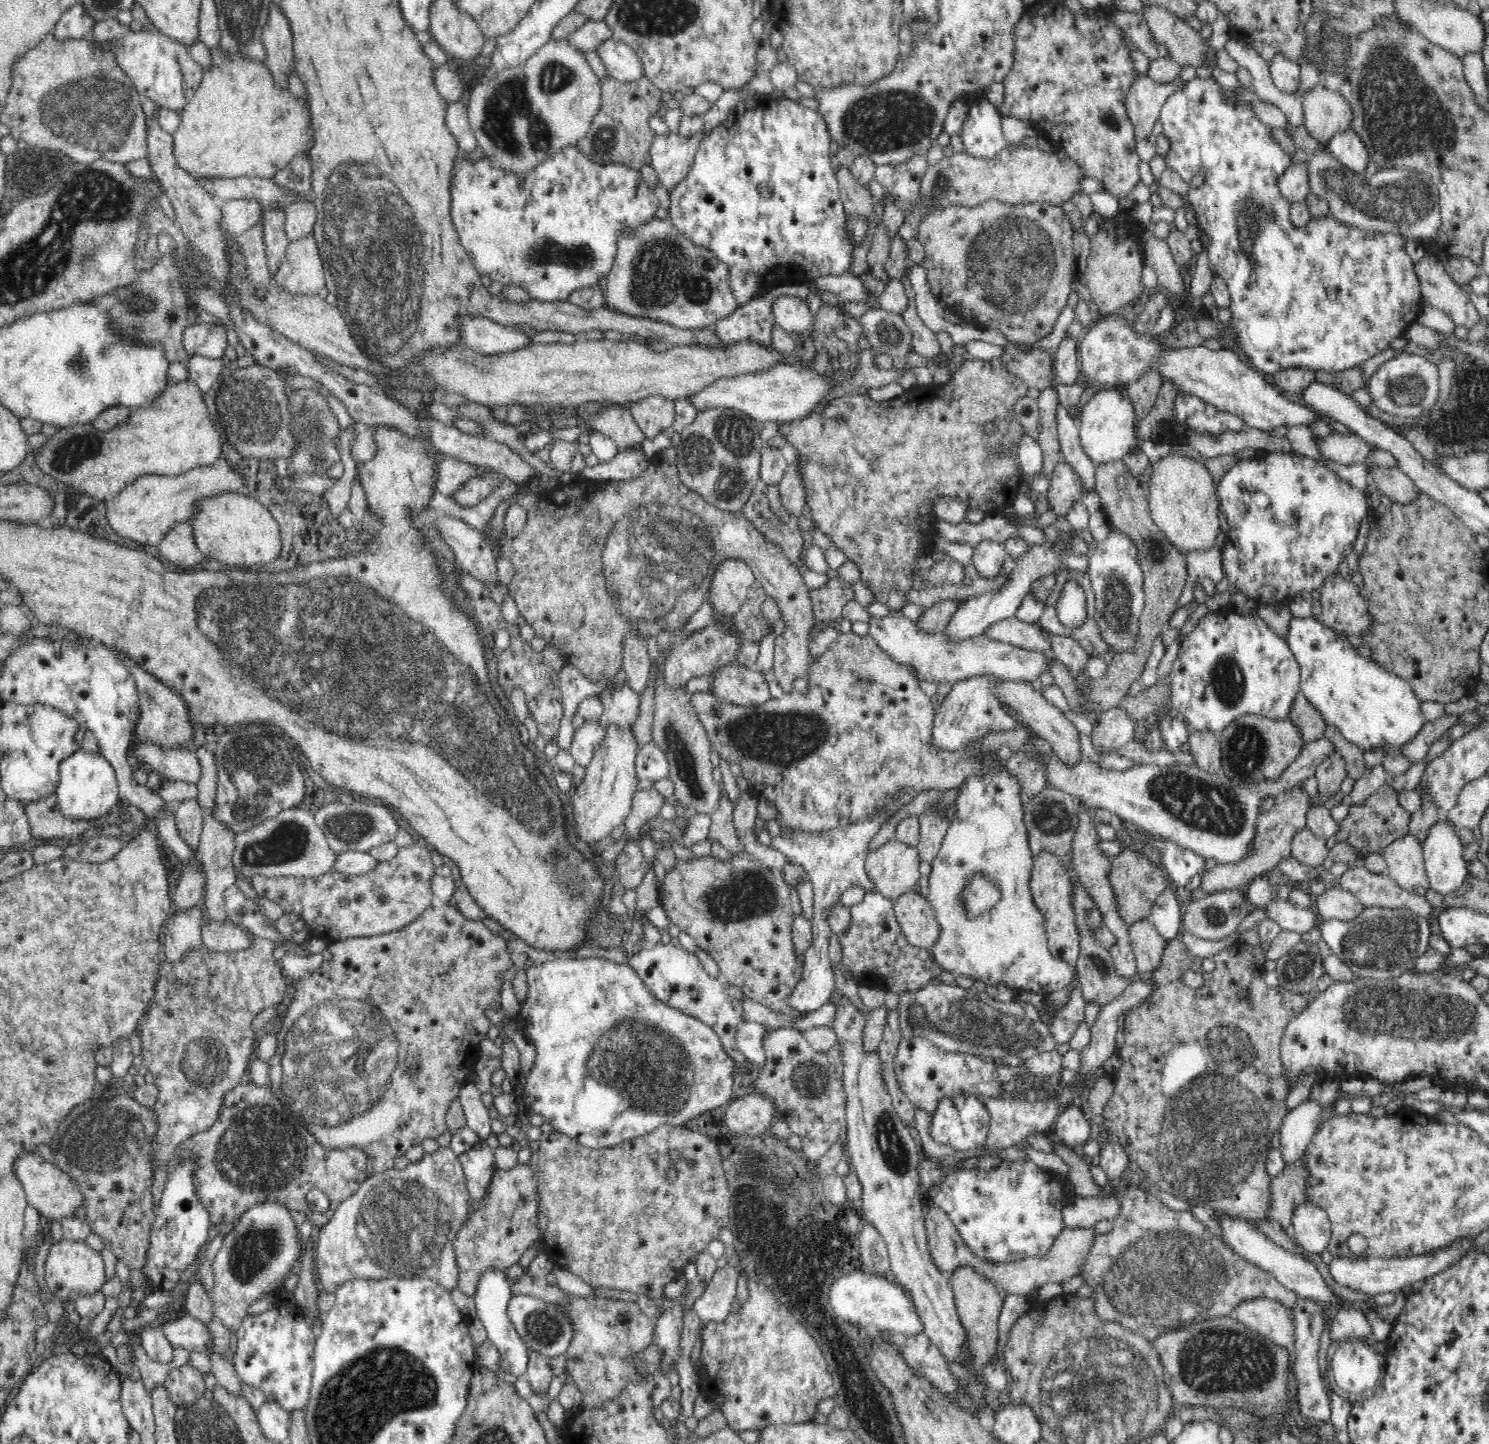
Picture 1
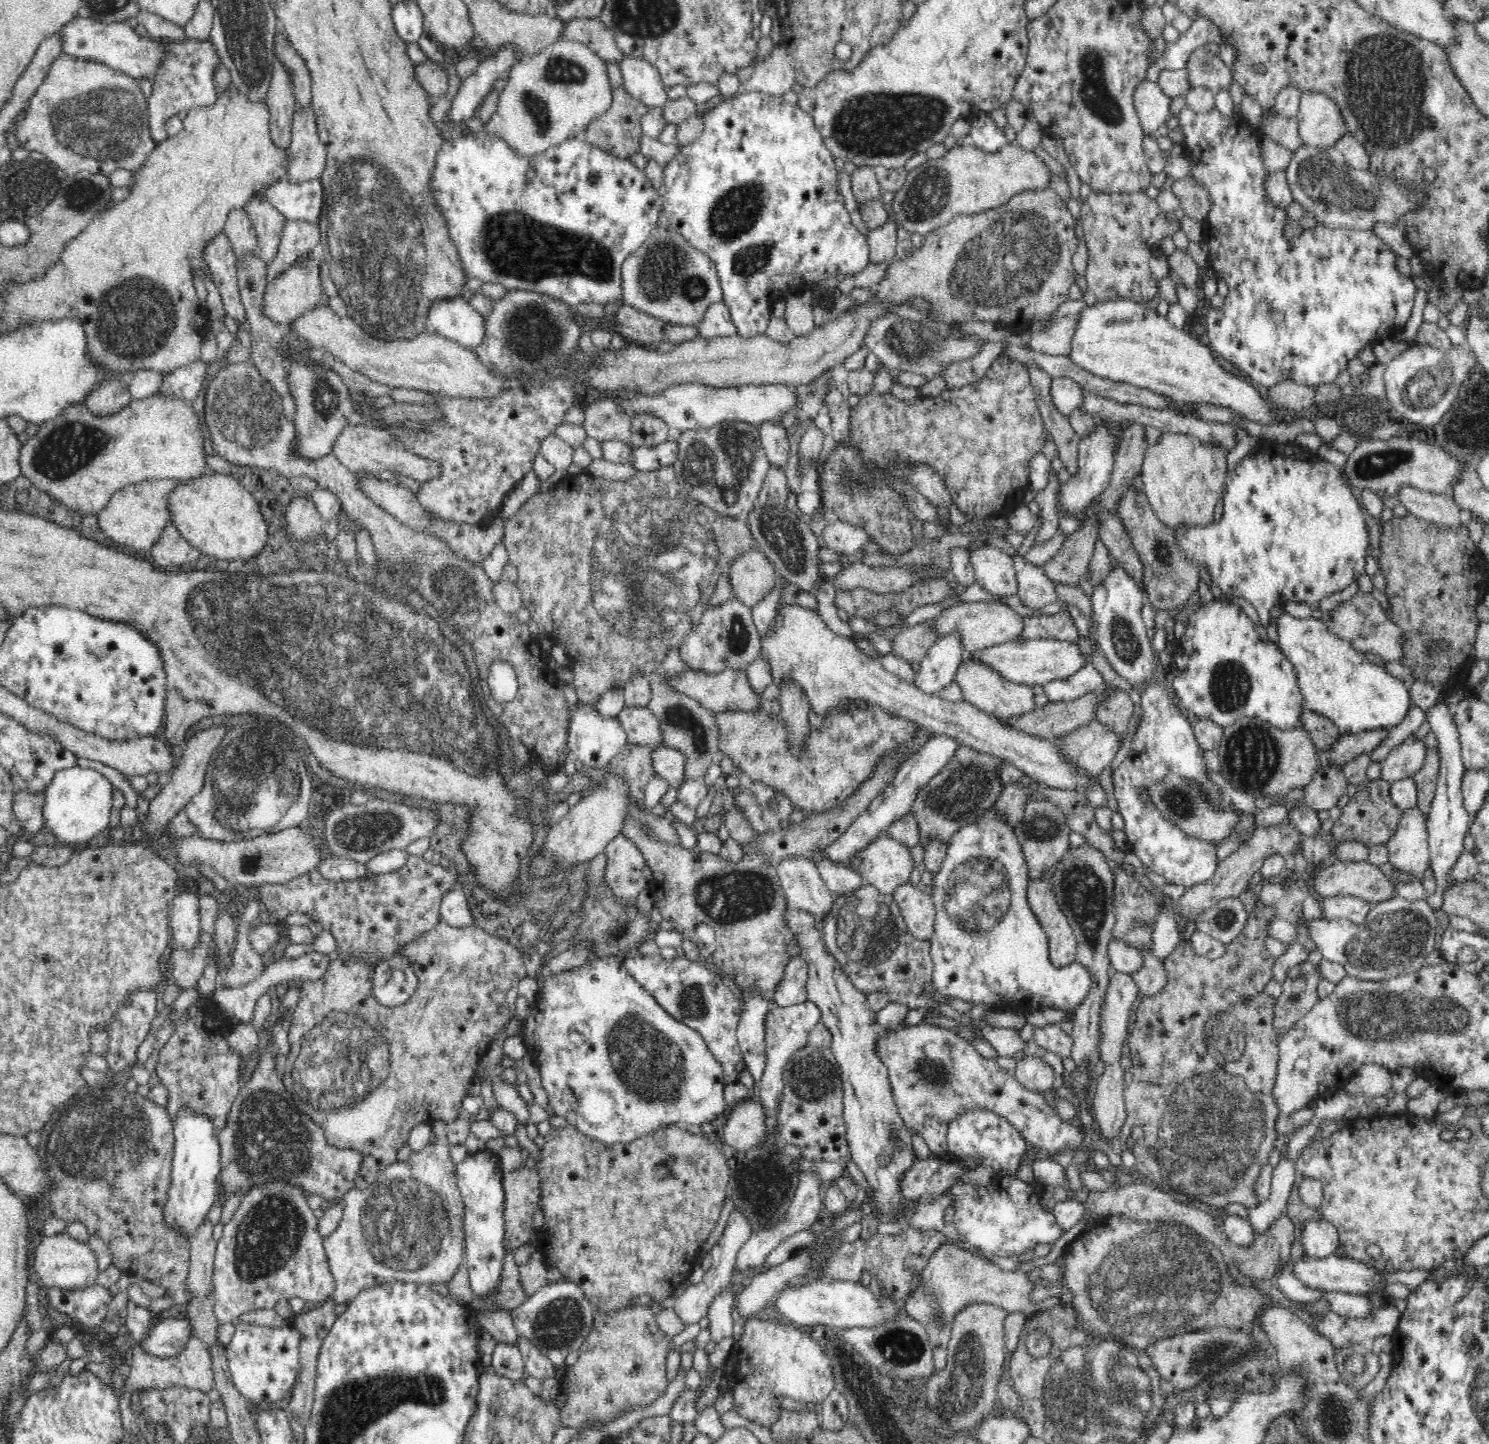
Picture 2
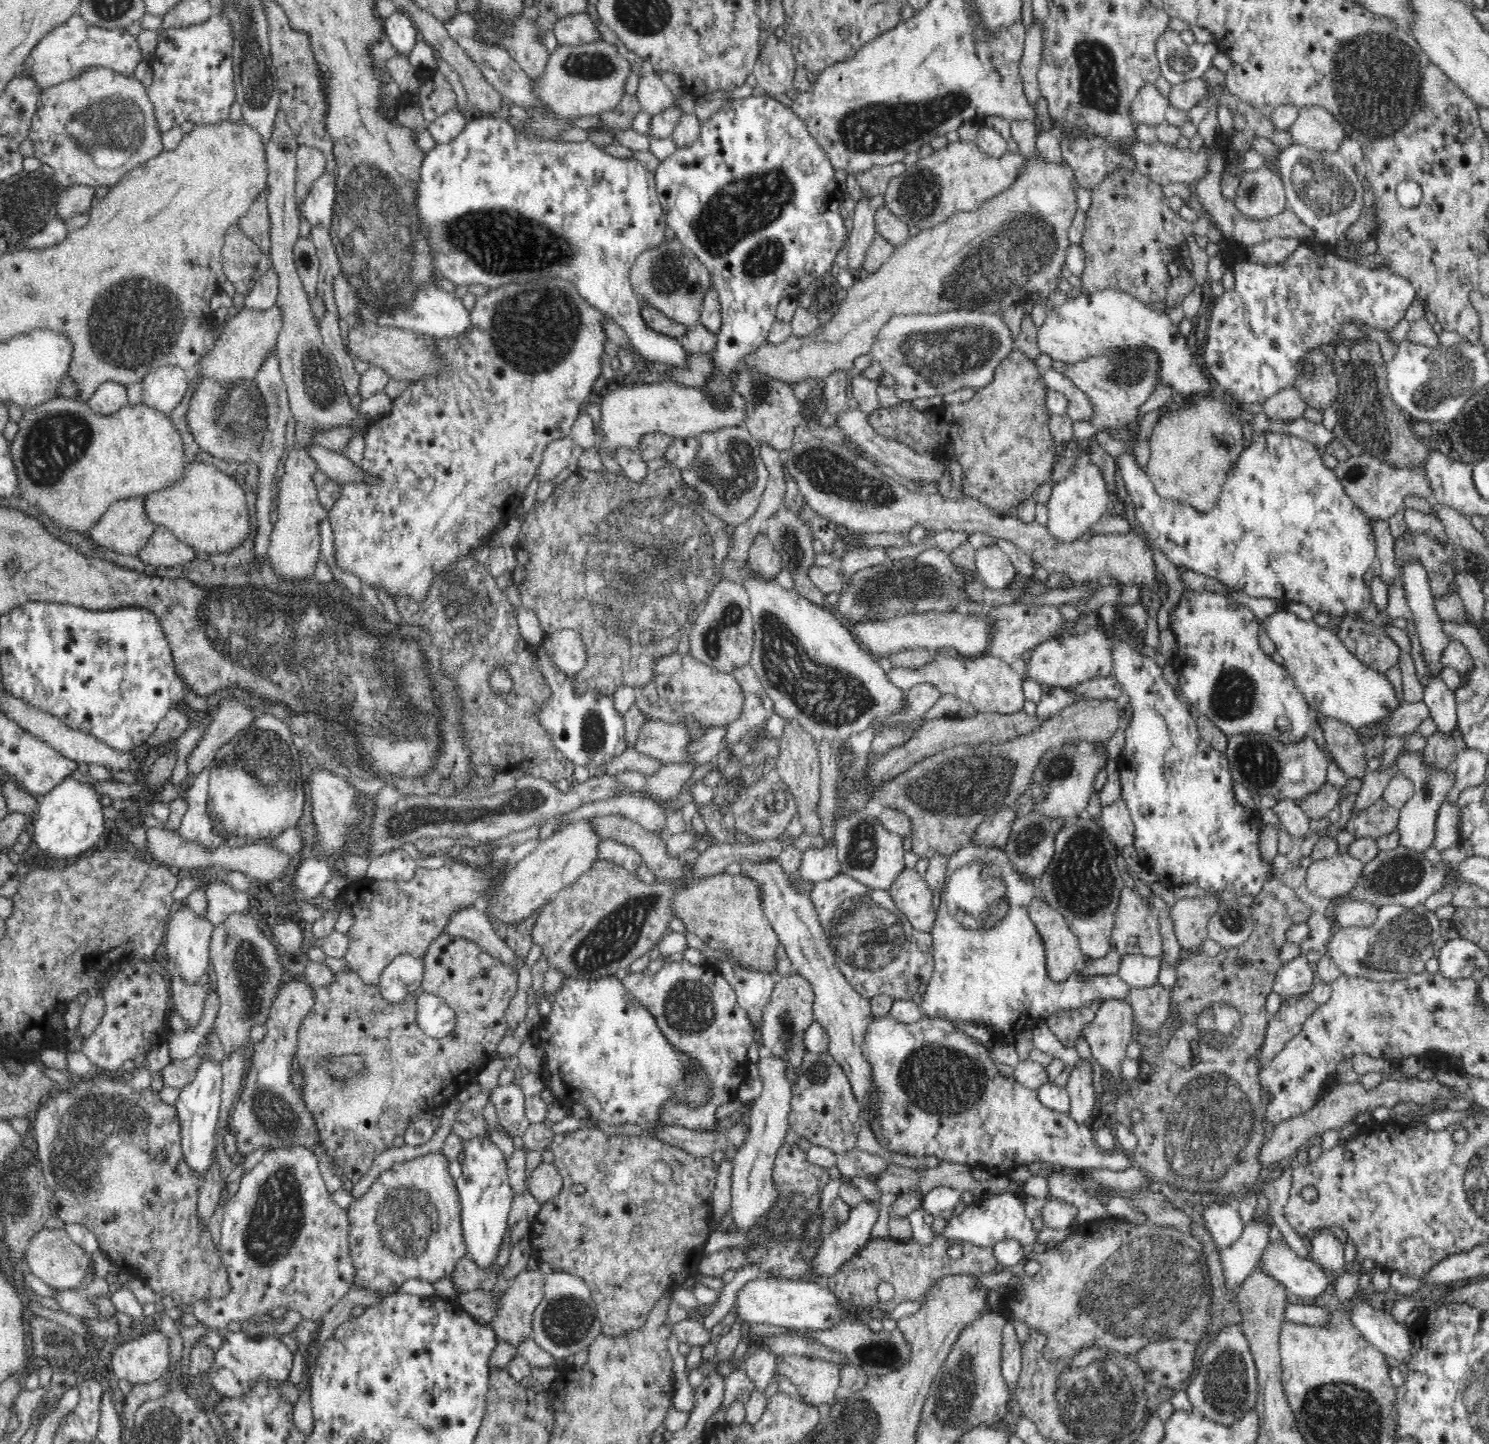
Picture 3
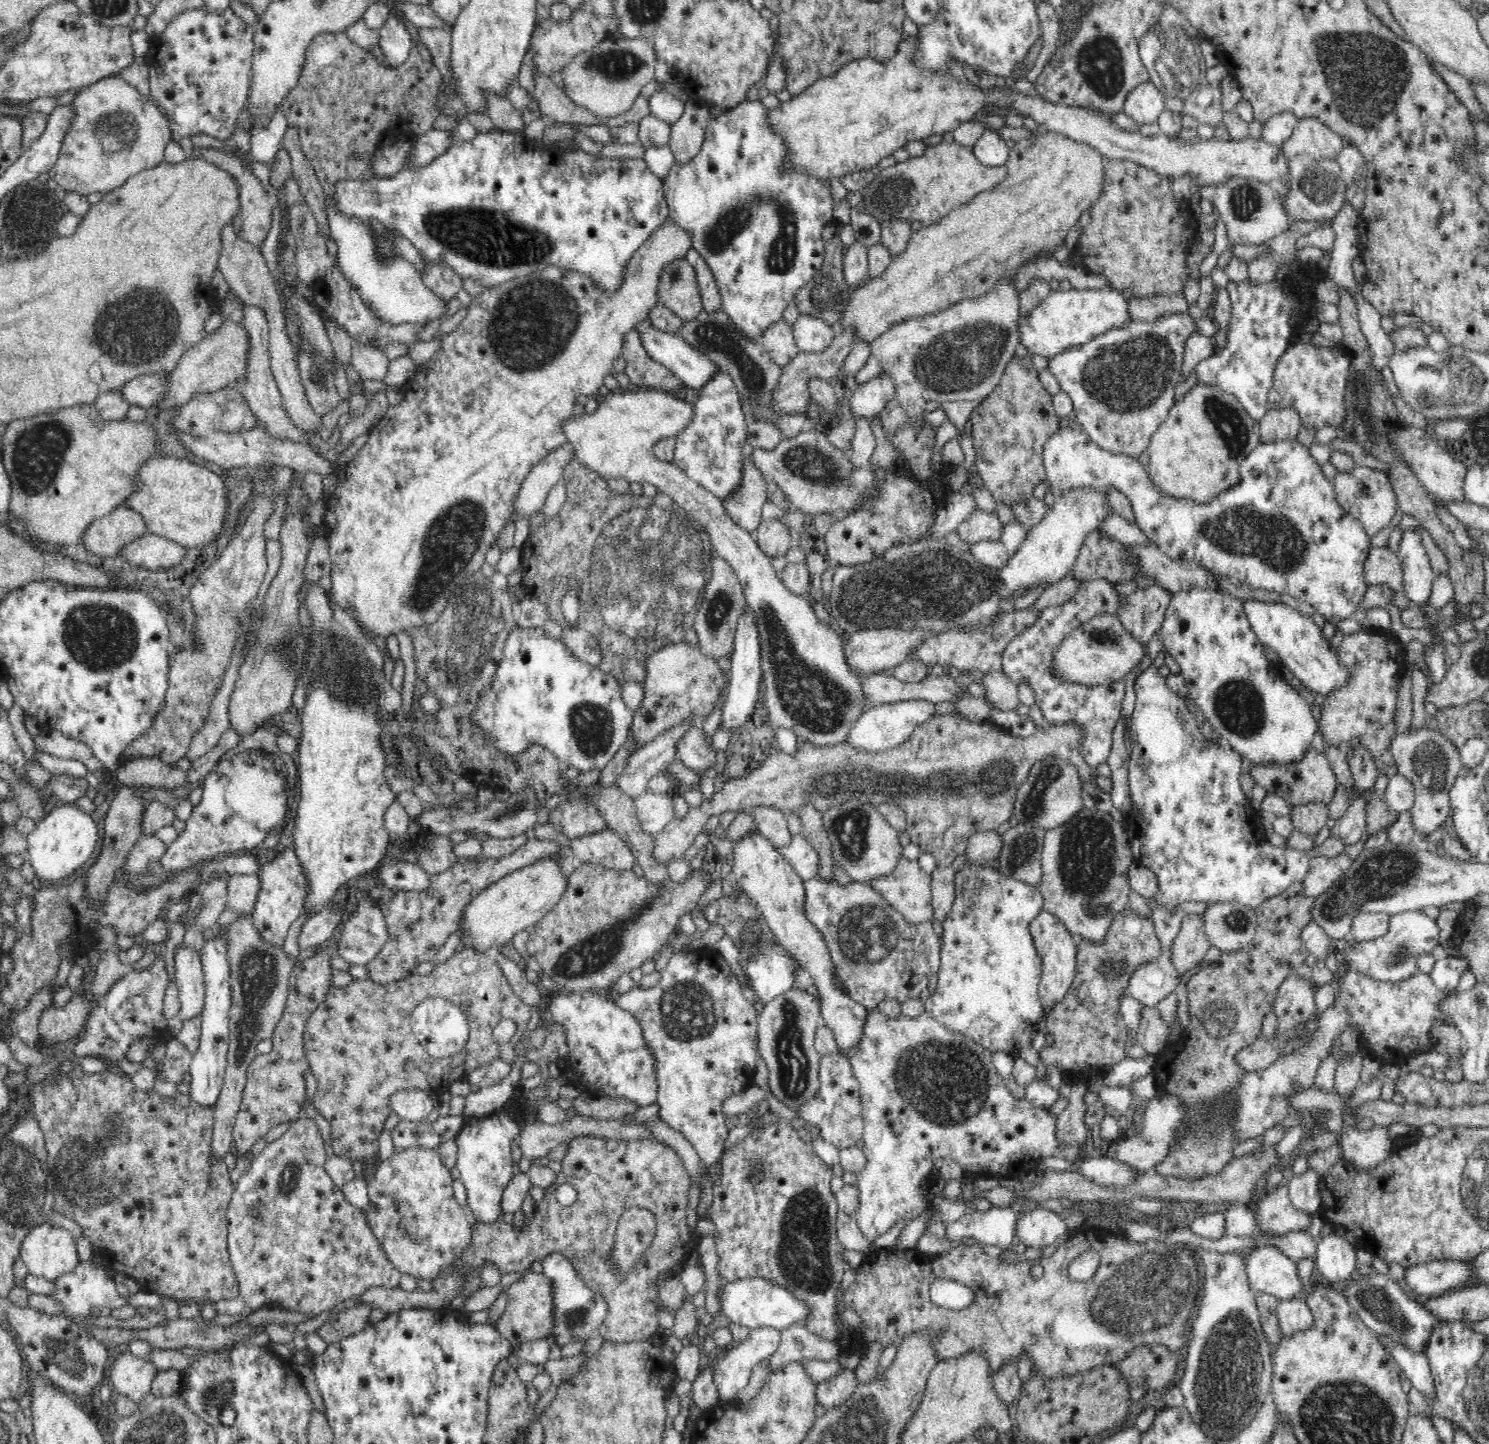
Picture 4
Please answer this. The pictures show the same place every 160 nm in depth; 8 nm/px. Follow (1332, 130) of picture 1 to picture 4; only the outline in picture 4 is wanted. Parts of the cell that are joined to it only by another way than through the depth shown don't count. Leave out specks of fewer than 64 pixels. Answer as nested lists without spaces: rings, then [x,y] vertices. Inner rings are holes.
[[[1312,117],[1301,118],[1284,143],[1283,151],[1288,157],[1310,155],[1314,160],[1336,160],[1337,154],[1346,146],[1343,139],[1329,130],[1324,123]]]

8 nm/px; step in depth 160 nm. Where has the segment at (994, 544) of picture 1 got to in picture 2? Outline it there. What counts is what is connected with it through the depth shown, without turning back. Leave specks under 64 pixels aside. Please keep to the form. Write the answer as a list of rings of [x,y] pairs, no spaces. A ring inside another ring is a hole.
[[[984,547],[970,553],[972,573],[980,586],[996,595],[1013,596],[1018,592],[1018,578],[1013,558],[999,548]]]

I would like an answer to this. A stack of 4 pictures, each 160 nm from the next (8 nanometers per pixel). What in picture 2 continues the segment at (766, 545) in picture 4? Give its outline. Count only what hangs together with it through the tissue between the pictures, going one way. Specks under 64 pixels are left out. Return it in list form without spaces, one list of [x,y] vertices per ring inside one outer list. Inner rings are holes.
[[[756,551],[734,560],[728,570],[732,596],[751,608],[772,592],[779,576],[770,559]]]

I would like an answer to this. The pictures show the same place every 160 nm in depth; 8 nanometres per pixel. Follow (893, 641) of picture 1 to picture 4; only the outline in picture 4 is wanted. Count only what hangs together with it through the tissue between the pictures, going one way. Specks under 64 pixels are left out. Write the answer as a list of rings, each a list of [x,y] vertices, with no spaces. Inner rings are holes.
[[[1104,614],[1089,619],[1061,642],[1053,652],[1052,673],[1070,682],[1098,686],[1130,679],[1147,655],[1146,644],[1129,634],[1117,617]]]

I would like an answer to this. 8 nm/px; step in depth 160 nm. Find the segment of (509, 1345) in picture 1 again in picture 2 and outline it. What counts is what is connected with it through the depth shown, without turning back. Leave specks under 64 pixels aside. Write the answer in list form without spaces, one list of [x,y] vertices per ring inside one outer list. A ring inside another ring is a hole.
[[[490,1151],[468,1154],[457,1164],[456,1184],[464,1205],[464,1264],[469,1272],[469,1282],[475,1294],[486,1296],[496,1292],[505,1254],[506,1230],[504,1229],[503,1208],[505,1192],[501,1180],[503,1170],[499,1155]],[[508,1311],[475,1313],[482,1331],[490,1332],[498,1343],[517,1345],[520,1334]]]

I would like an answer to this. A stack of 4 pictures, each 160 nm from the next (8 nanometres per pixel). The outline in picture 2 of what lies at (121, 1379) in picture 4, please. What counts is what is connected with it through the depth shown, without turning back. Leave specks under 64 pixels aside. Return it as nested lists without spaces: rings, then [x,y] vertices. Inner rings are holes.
[[[187,1317],[166,1319],[158,1321],[137,1344],[146,1355],[168,1358],[177,1355],[191,1337],[192,1325]]]

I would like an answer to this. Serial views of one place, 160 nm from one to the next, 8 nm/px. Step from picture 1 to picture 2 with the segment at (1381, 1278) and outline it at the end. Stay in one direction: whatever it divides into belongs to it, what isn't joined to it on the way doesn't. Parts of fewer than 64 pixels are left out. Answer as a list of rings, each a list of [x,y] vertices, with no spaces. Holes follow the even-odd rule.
[[[1336,1254],[1321,1259],[1304,1255],[1292,1263],[1292,1273],[1308,1289],[1322,1293],[1366,1294],[1380,1280],[1370,1265],[1348,1257],[1339,1258]]]

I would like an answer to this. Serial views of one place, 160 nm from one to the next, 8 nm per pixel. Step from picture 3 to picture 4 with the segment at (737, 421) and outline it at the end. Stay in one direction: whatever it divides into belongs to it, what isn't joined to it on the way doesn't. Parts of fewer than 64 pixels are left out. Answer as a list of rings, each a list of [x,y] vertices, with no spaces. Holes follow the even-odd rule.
[[[631,389],[628,391],[615,391],[606,402],[600,404],[594,413],[585,413],[582,416],[568,418],[562,425],[568,445],[572,447],[572,459],[577,460],[588,470],[597,473],[602,479],[624,478],[633,485],[652,484],[659,488],[678,503],[678,506],[688,512],[703,524],[709,535],[712,549],[732,567],[737,580],[744,589],[745,601],[752,609],[759,629],[761,644],[761,670],[764,670],[764,684],[766,684],[765,705],[770,710],[770,722],[774,728],[790,728],[797,736],[814,742],[818,745],[835,745],[844,743],[848,730],[856,722],[860,714],[868,706],[864,697],[864,690],[860,685],[861,678],[848,667],[848,662],[842,654],[842,636],[834,630],[826,628],[818,622],[813,606],[803,595],[797,595],[786,588],[776,575],[769,557],[760,549],[758,542],[738,524],[734,523],[724,509],[721,500],[712,492],[705,490],[698,482],[690,479],[675,463],[665,463],[658,460],[655,455],[655,445],[664,438],[675,437],[691,422],[694,409],[680,400],[666,394],[666,391],[656,389]]]

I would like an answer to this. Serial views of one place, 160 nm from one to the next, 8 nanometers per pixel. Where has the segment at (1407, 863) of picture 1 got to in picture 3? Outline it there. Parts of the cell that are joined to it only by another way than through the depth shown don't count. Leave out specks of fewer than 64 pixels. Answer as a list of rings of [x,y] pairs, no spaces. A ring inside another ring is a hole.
[[[1404,747],[1400,750],[1396,767],[1397,774],[1400,774],[1413,782],[1414,794],[1408,802],[1399,809],[1399,823],[1397,832],[1399,832],[1399,844],[1405,846],[1408,850],[1423,853],[1433,844],[1436,830],[1437,812],[1446,802],[1446,795],[1454,786],[1456,776],[1455,768],[1435,768],[1435,766],[1426,766],[1424,762],[1424,751],[1406,752]]]

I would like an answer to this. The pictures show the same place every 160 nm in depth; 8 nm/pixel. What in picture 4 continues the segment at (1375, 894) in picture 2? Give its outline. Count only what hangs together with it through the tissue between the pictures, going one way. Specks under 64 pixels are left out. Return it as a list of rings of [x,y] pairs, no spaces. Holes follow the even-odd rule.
[[[1345,852],[1335,857],[1327,857],[1320,854],[1311,856],[1310,866],[1304,880],[1302,888],[1308,898],[1320,896],[1331,888],[1334,882],[1347,872],[1352,864],[1352,860]]]

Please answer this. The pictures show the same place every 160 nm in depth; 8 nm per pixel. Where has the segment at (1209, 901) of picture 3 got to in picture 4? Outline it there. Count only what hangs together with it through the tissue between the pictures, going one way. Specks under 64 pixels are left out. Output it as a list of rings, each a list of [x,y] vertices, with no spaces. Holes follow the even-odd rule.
[[[1189,914],[1173,940],[1172,965],[1180,976],[1187,974],[1205,961],[1211,942],[1204,932],[1201,915]]]

